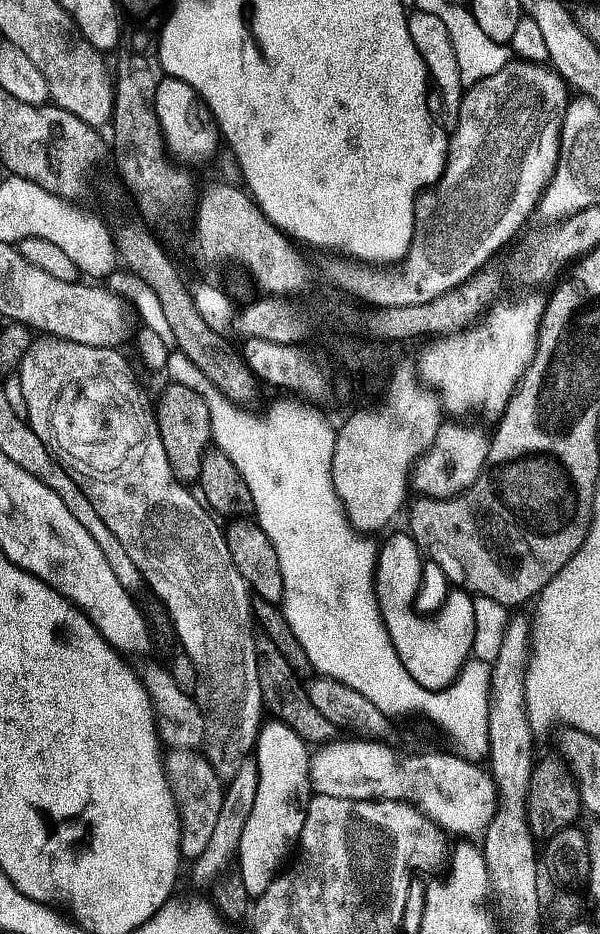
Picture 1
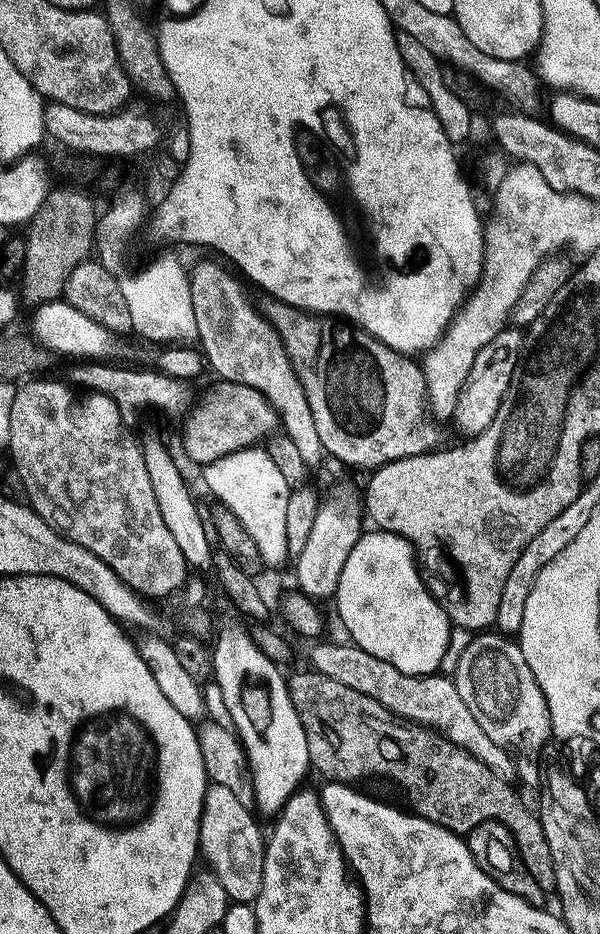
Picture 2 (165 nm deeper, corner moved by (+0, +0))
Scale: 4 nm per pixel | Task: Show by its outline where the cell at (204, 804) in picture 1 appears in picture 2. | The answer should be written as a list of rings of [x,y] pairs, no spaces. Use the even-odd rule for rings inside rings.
[[[212,784],[204,799],[204,813],[200,819],[200,852],[208,859],[207,867],[222,882],[232,904],[255,905],[262,890],[264,877],[264,854],[266,851],[265,833],[260,833],[260,824],[255,820],[253,809],[242,806],[233,791],[218,784]]]

